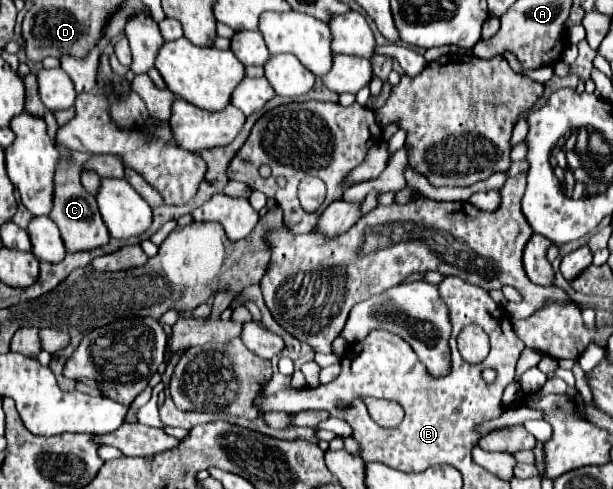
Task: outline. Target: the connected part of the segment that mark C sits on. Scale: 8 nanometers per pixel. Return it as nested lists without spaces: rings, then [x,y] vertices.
[[[72,152],[72,164],[68,164],[64,158],[56,166],[56,176],[54,176],[54,208],[50,212],[50,218],[56,222],[60,228],[64,246],[68,252],[84,252],[84,250],[94,250],[100,246],[106,246],[110,242],[110,234],[106,230],[106,224],[102,222],[102,216],[98,214],[96,198],[90,196],[82,184],[80,184],[80,166],[90,158],[90,154],[82,152]]]

